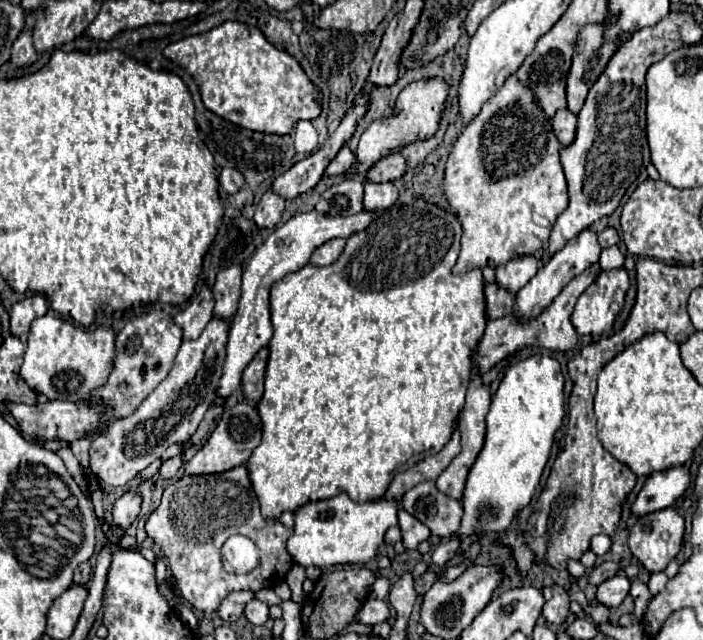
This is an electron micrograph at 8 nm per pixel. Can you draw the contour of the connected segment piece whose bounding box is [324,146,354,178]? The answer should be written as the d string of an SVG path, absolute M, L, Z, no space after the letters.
M342 146L340 152L336 154L336 158L326 166L324 176L328 176L328 178L332 178L332 176L340 176L340 174L344 174L344 172L352 166L352 162L354 162L354 154L352 154L352 150L350 150L348 146Z

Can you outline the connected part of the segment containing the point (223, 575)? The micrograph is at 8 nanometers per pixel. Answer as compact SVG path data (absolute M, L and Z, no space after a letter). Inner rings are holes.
M246 466L222 474L184 476L170 484L162 494L160 506L150 514L146 532L168 558L184 600L202 612L216 612L222 600L232 592L274 588L292 566L292 558L286 552L286 540L292 530L280 524L278 518L264 518L260 514L260 502ZM232 534L244 534L260 550L258 566L244 576L228 574L220 562L220 548Z

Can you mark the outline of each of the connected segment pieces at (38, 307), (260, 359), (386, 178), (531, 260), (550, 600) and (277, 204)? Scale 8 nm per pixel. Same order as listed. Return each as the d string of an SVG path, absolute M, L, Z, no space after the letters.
M36 294L36 296L30 296L22 302L16 302L10 310L10 332L12 336L20 338L22 342L26 342L28 338L28 330L30 330L30 324L38 318L38 316L44 316L48 310L48 304L46 304L46 298Z
M262 348L254 360L246 366L242 374L242 390L244 396L250 400L260 400L264 392L264 376L266 376L266 364L268 364L268 348Z
M390 154L386 158L382 158L380 162L376 162L366 178L370 182L394 182L394 180L400 180L408 170L408 162L402 154Z
M530 254L516 256L496 268L496 282L512 292L518 292L538 272L538 260Z
M546 586L542 588L546 604L542 608L542 616L546 618L546 622L550 624L564 624L570 616L570 594L562 588L562 586Z
M268 190L256 206L254 222L258 228L274 228L280 222L282 212L284 212L284 198Z

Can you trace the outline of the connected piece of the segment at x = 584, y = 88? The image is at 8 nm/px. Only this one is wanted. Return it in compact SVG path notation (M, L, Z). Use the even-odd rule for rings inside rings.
M610 18L610 20L602 22L602 24L588 24L588 26L582 26L578 30L578 38L576 38L574 54L572 54L572 66L570 66L570 72L568 72L568 78L566 78L566 102L568 102L568 110L572 110L574 114L580 112L580 108L582 108L582 104L586 100L588 90L600 78L600 74L604 72L604 66L610 62L612 54L620 48L620 44L624 44L624 42L628 42L628 38L632 38L630 32L624 32L618 38L614 38L612 42L608 42L604 38L604 30L612 22L614 22L614 18Z

